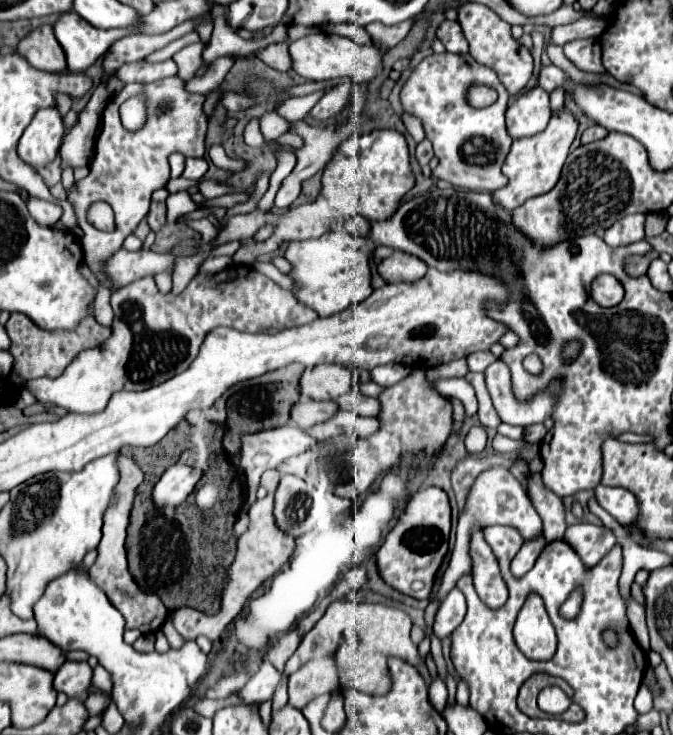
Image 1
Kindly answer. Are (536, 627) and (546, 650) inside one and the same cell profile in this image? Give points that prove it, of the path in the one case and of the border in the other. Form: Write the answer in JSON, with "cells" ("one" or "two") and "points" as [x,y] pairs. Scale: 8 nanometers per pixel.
{"cells":"one","points":[[545,638]]}

